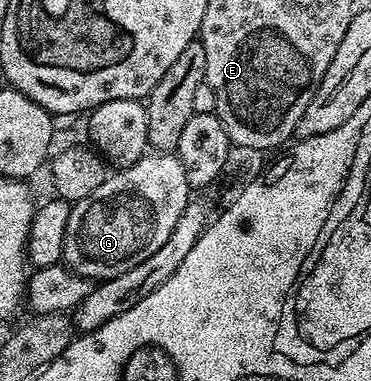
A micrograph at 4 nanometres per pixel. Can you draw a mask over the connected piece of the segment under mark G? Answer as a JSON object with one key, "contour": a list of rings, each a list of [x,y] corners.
{"contour":[[[167,151],[148,152],[129,168],[112,172],[107,180],[101,183],[101,187],[93,191],[93,195],[85,195],[85,199],[72,204],[69,223],[63,236],[62,264],[72,273],[79,273],[95,283],[125,275],[125,271],[145,263],[145,259],[149,259],[153,251],[161,251],[161,247],[165,247],[169,235],[173,235],[177,227],[177,219],[181,219],[185,211],[188,200],[189,186],[178,156]]]}

